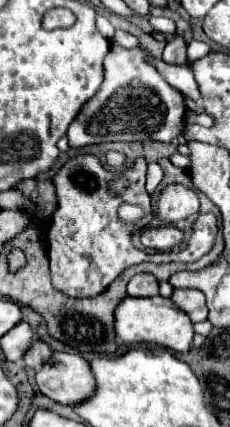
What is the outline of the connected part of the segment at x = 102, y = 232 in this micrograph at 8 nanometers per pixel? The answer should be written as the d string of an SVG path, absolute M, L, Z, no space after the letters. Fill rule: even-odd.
M76 155L68 163L64 163L60 171L52 177L52 183L56 187L58 209L48 229L48 243L50 243L48 257L50 257L52 285L62 293L66 293L68 297L100 295L130 265L142 261L156 261L156 263L170 261L170 257L162 253L150 255L146 251L136 249L130 241L134 227L118 217L118 207L122 203L136 203L148 213L146 221L150 221L152 205L148 199L150 195L144 189L146 165L148 165L146 157L136 157L130 167L118 171L118 175L130 181L128 191L118 199L108 195L108 179L112 171L106 169L96 155Z

